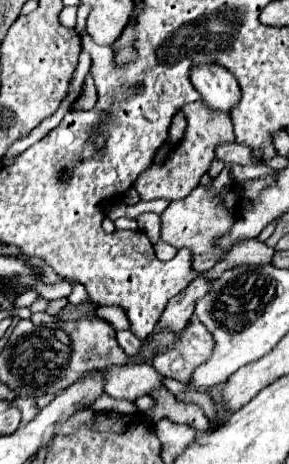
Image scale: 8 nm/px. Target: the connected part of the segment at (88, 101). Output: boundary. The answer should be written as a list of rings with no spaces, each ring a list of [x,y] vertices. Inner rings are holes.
[[[90,72],[84,78],[84,86],[80,90],[78,100],[74,102],[74,106],[78,106],[78,110],[90,110],[96,104],[96,88],[94,88],[94,78],[90,76]]]

